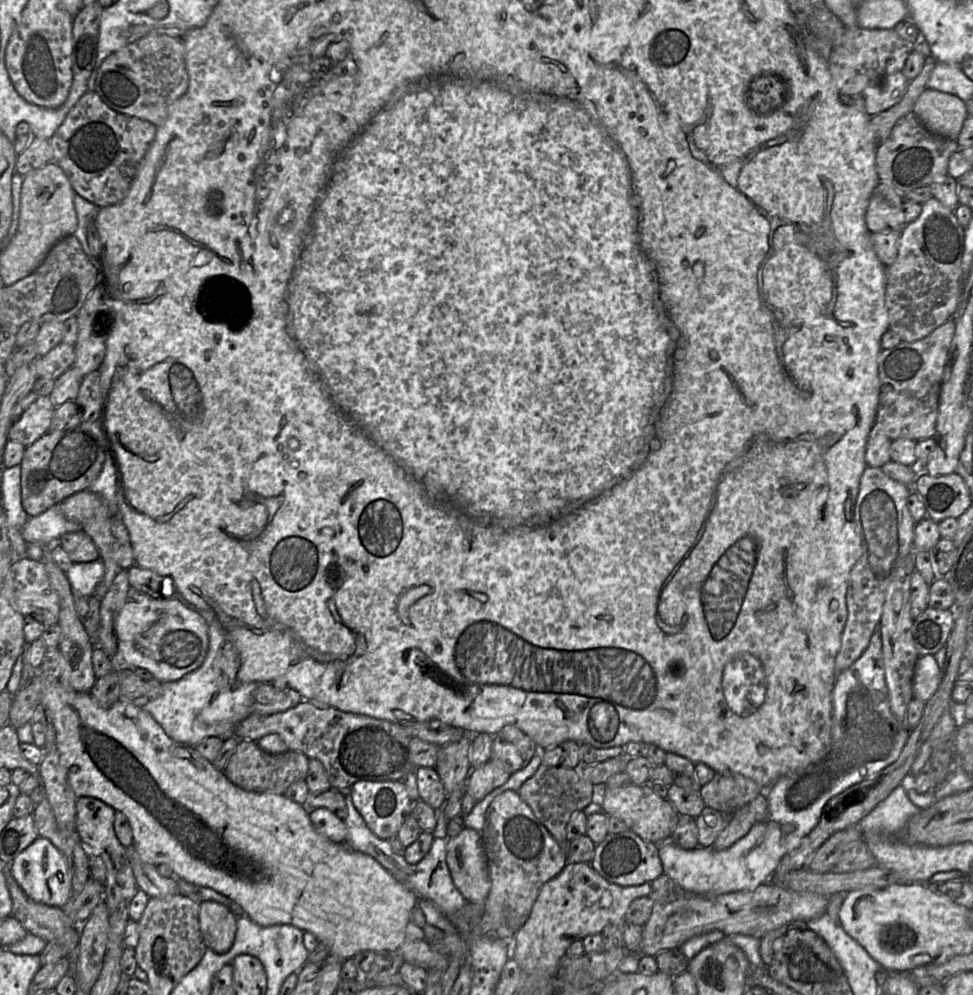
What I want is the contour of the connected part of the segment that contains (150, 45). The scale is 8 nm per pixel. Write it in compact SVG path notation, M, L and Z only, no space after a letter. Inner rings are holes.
M149 33L108 56L102 63L95 91L112 110L162 126L172 104L188 90L185 43L181 36Z

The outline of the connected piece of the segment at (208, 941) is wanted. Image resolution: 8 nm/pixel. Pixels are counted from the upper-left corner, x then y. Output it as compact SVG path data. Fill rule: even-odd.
M215 901L200 903L199 925L207 948L217 954L226 953L233 945L237 917L224 905Z

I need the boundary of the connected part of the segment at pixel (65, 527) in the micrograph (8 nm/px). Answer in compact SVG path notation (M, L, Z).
M56 504L44 513L30 517L22 528L22 537L26 543L37 543L48 547L58 543L64 534L81 530L79 524L64 516L61 505Z

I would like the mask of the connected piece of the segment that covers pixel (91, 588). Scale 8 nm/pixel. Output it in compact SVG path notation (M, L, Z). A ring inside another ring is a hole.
M101 559L88 563L72 563L66 572L72 594L78 593L85 597L93 595L104 573L105 568Z

